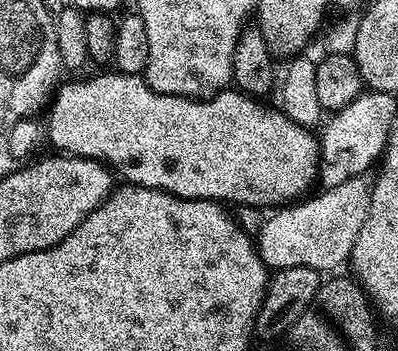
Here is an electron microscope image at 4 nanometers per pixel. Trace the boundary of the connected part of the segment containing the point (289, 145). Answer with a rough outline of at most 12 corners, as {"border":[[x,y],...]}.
{"border":[[64,82],[45,135],[131,185],[275,209],[320,140],[238,89]]}

